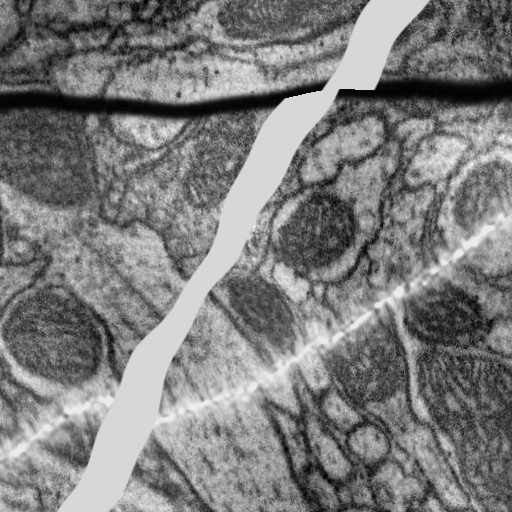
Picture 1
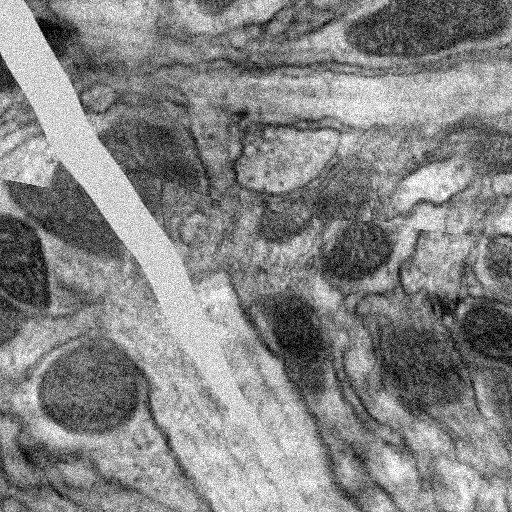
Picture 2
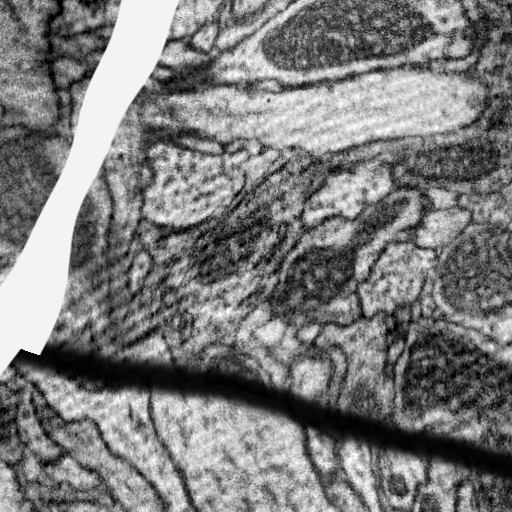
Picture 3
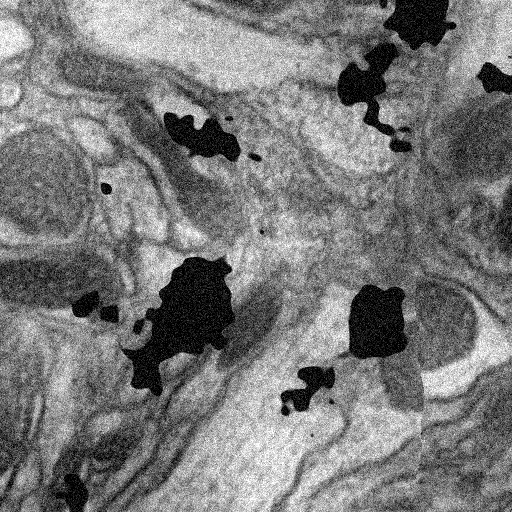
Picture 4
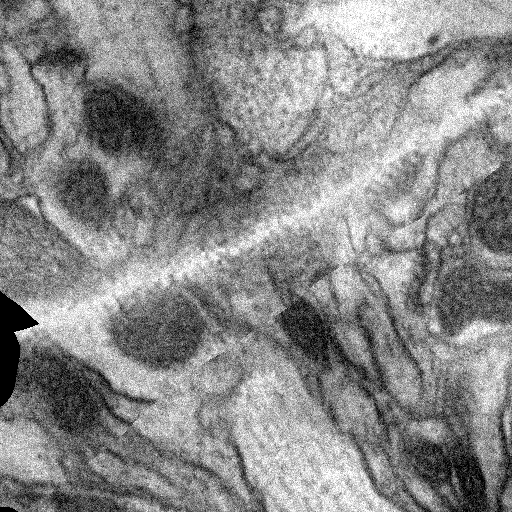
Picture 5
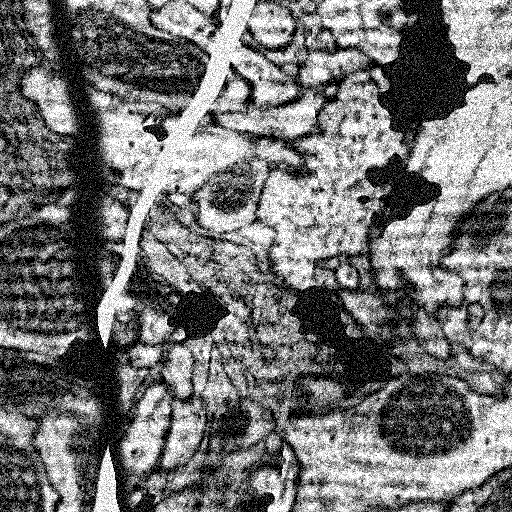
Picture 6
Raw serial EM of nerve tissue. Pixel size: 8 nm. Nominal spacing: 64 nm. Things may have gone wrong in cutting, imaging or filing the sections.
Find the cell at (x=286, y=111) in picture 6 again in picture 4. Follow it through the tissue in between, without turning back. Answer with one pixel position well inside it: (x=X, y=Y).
(x=357, y=23)

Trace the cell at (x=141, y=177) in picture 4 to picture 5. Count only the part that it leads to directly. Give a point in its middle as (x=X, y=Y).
(x=477, y=162)

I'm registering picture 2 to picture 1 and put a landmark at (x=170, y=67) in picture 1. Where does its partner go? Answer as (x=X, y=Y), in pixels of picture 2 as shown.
(x=293, y=82)

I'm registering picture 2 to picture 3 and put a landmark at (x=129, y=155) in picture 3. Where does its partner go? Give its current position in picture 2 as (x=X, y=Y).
(x=217, y=134)

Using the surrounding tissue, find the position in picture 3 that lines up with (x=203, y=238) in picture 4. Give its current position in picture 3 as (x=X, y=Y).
(x=325, y=309)

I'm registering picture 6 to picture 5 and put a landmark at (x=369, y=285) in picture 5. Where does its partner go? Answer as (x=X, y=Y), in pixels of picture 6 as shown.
(x=155, y=384)

